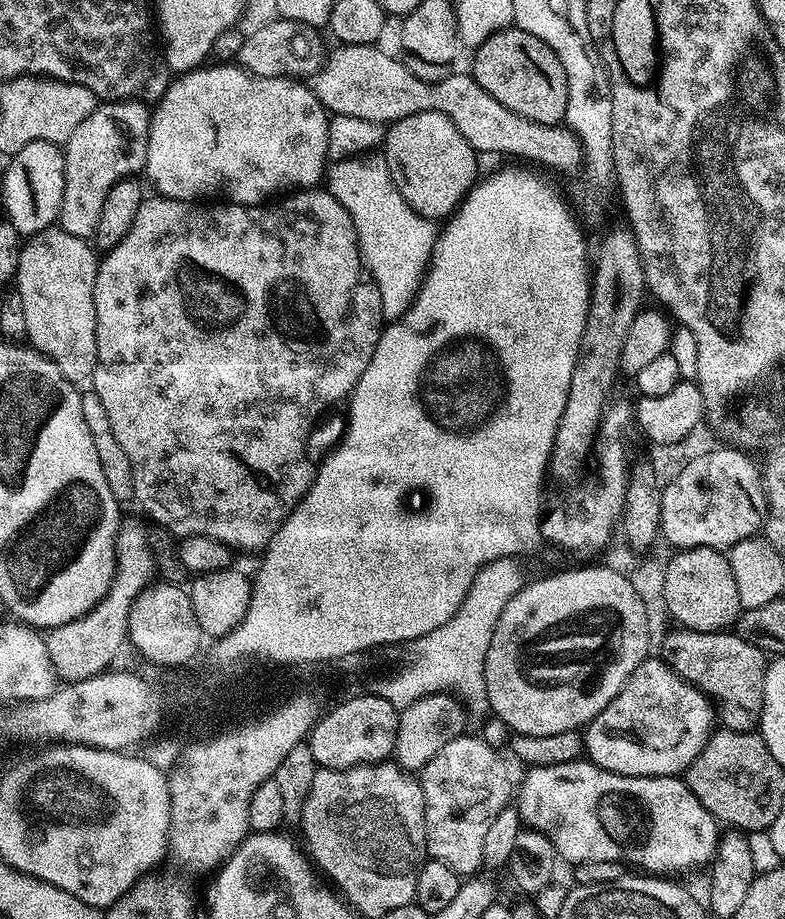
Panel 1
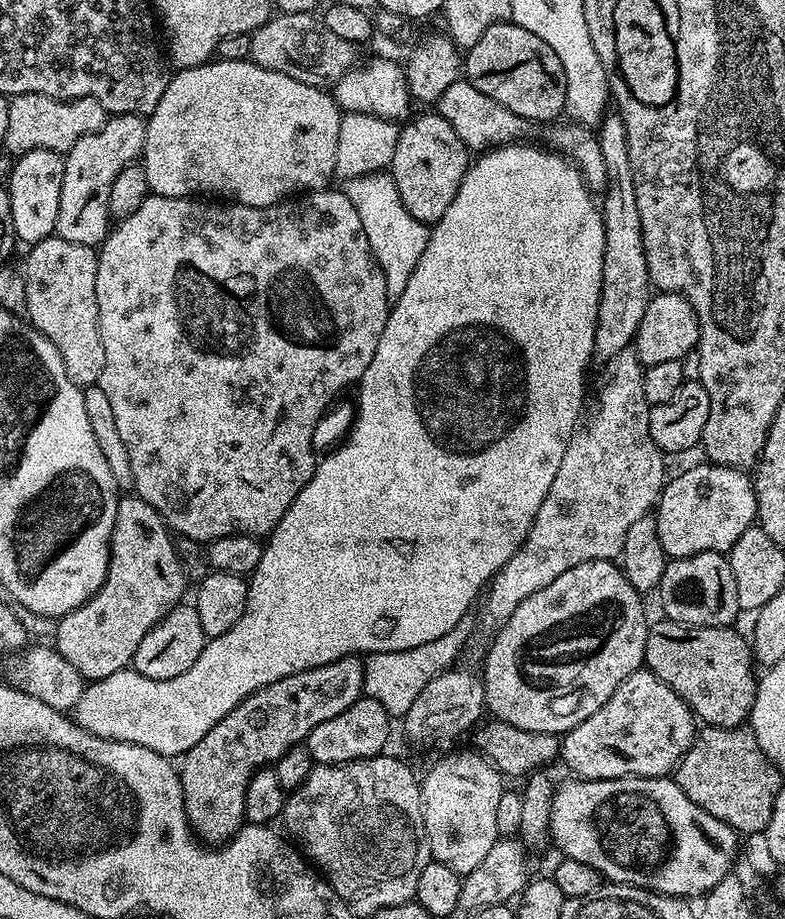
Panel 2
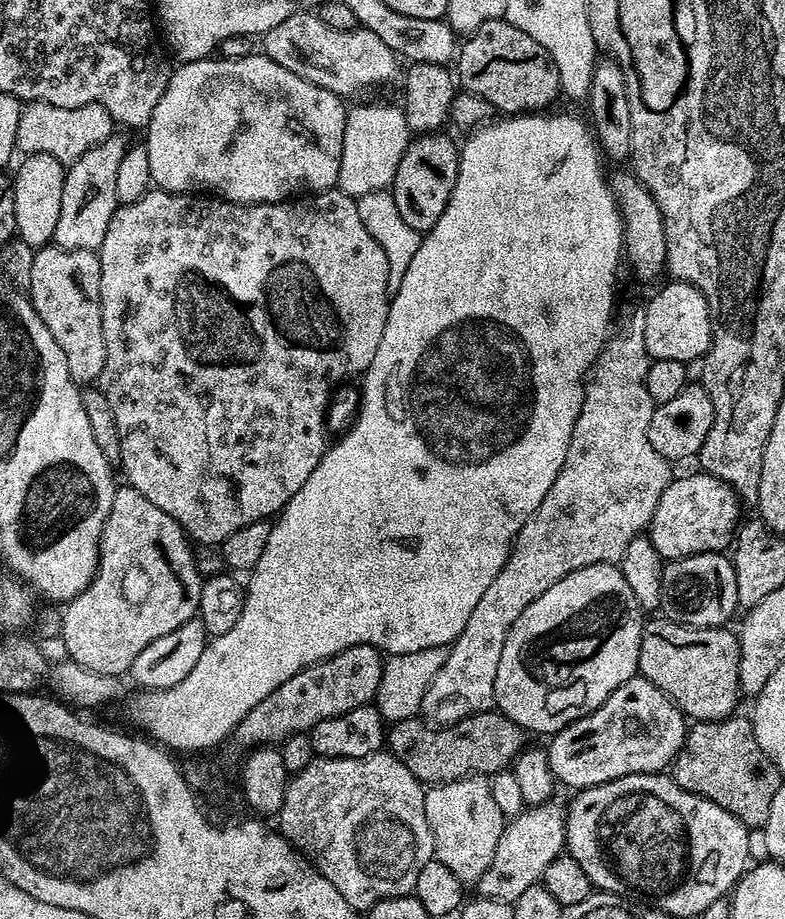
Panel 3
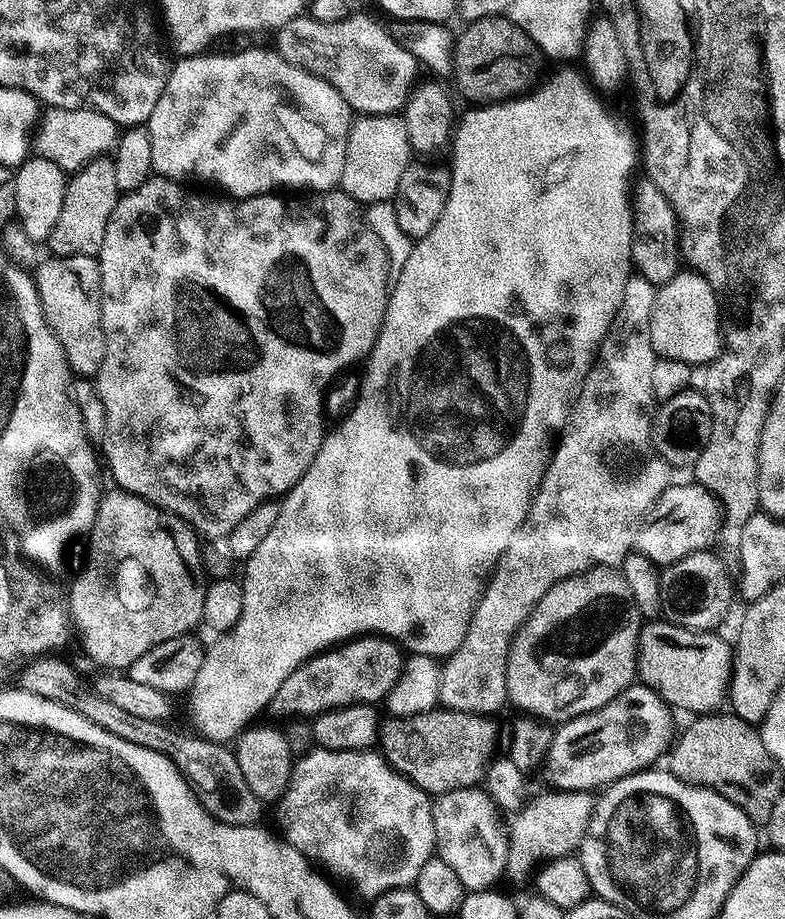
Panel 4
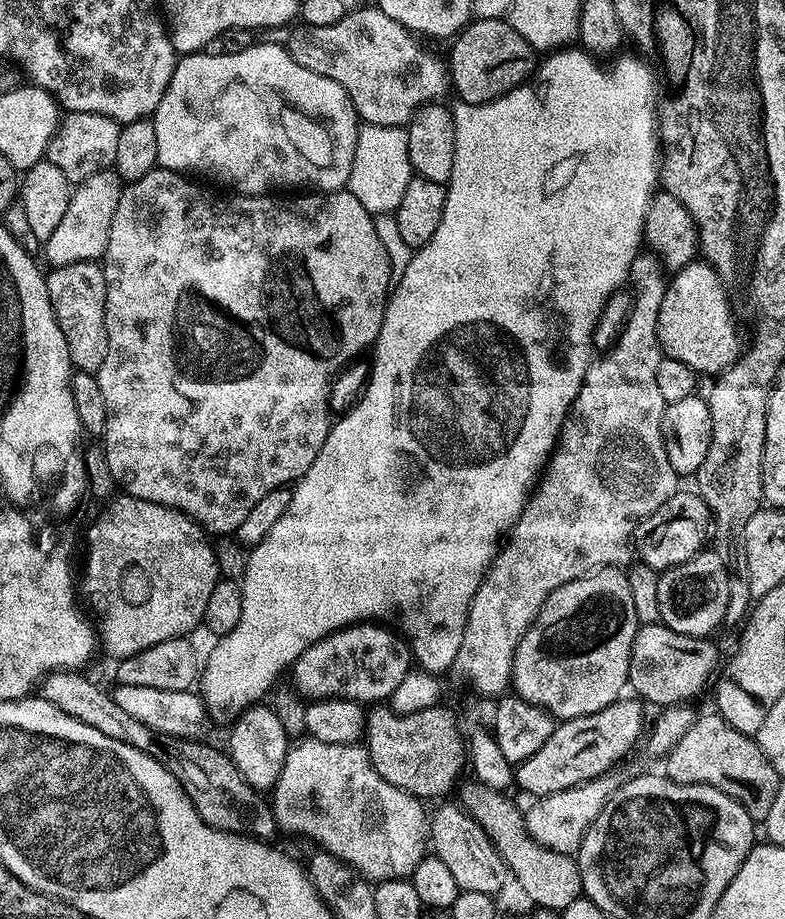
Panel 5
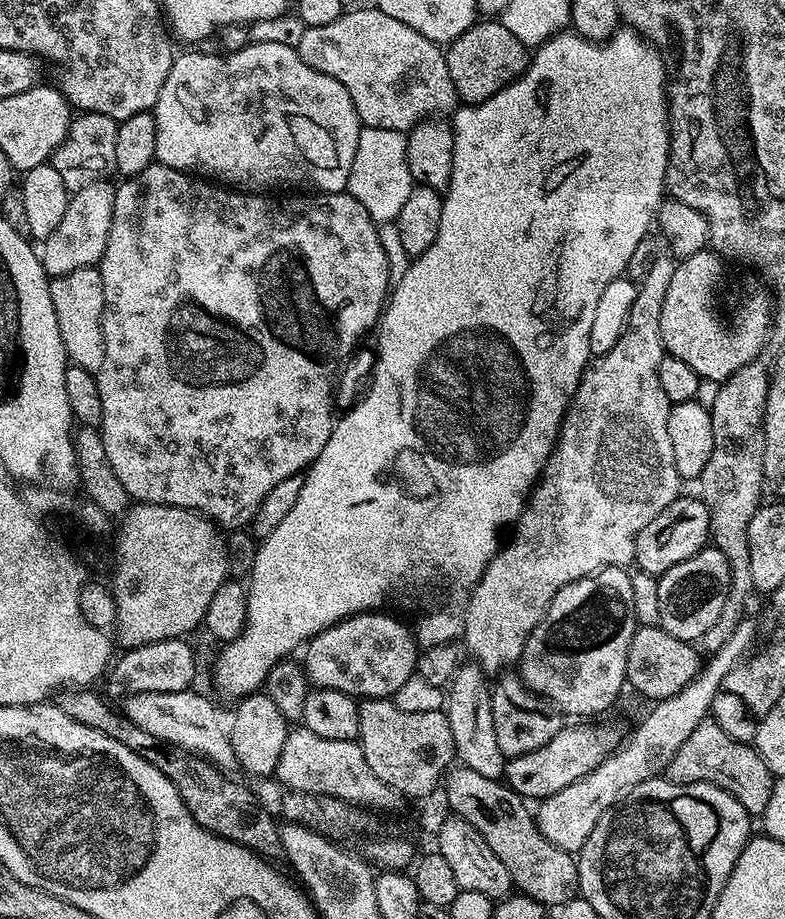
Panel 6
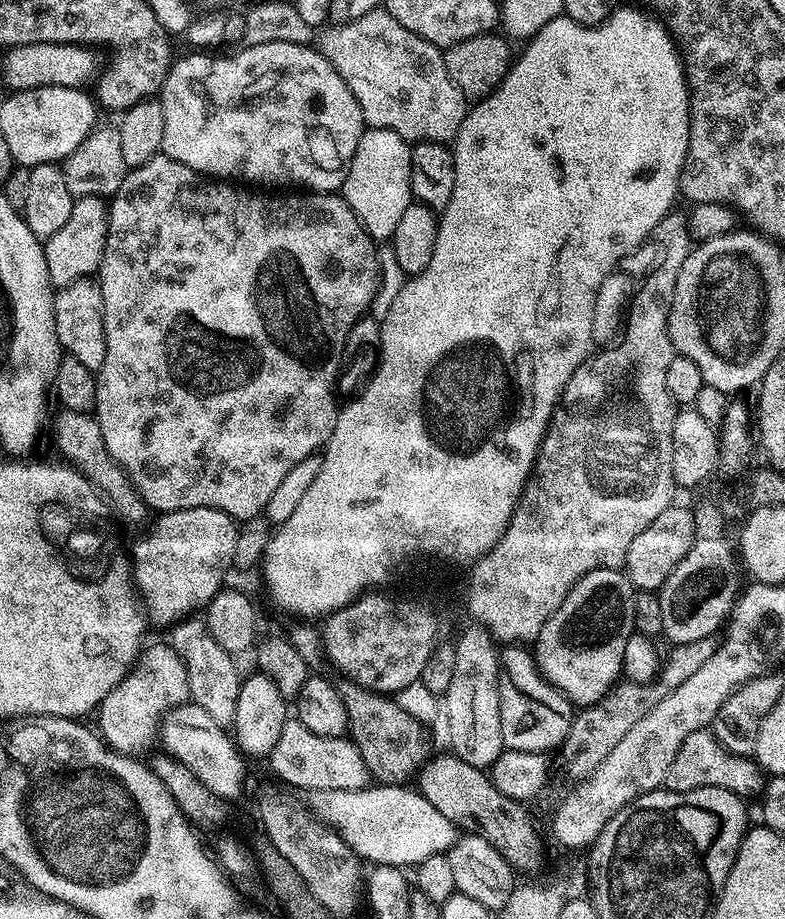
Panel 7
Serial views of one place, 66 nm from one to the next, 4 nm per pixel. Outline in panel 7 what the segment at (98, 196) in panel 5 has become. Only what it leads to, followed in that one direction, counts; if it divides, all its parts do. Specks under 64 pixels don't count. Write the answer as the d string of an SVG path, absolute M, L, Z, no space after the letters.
M99 196L73 199L66 226L62 226L62 230L58 230L58 234L54 234L49 240L43 241L46 270L53 285L63 286L75 280L95 277L100 270L107 233L108 204Z

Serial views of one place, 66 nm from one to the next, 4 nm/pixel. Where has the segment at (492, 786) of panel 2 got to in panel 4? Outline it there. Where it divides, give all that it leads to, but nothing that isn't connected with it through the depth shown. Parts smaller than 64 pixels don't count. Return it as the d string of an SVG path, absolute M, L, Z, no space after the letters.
M483 787L450 790L432 800L432 817L436 835L435 855L454 869L468 892L486 892L505 873L508 862L508 840L500 829L501 813Z

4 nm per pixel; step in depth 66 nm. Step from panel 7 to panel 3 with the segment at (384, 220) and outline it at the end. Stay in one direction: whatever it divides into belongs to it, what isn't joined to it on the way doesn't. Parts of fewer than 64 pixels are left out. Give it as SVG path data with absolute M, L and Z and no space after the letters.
M364 104L348 108L342 138L337 187L353 198L387 189L397 173L398 163L412 139L412 131L401 107Z

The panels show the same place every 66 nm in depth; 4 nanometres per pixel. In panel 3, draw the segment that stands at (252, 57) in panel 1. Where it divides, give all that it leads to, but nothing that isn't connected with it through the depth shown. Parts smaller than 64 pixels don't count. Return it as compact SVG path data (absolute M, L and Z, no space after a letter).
M293 11L284 22L262 36L263 55L278 62L278 66L286 66L290 74L298 74L298 78L306 78L306 82L314 82L314 86L322 86L322 90L330 90L341 98L356 96L367 88L388 84L395 78L398 57L378 35L361 26L334 30L326 26L319 15L301 11Z

